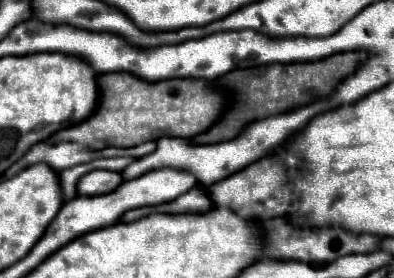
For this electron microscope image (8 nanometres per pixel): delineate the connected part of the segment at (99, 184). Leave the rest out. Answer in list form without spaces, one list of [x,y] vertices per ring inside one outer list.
[[[94,170],[86,176],[80,178],[78,182],[78,196],[98,196],[98,194],[108,194],[122,182],[118,172],[108,172],[108,170]]]

